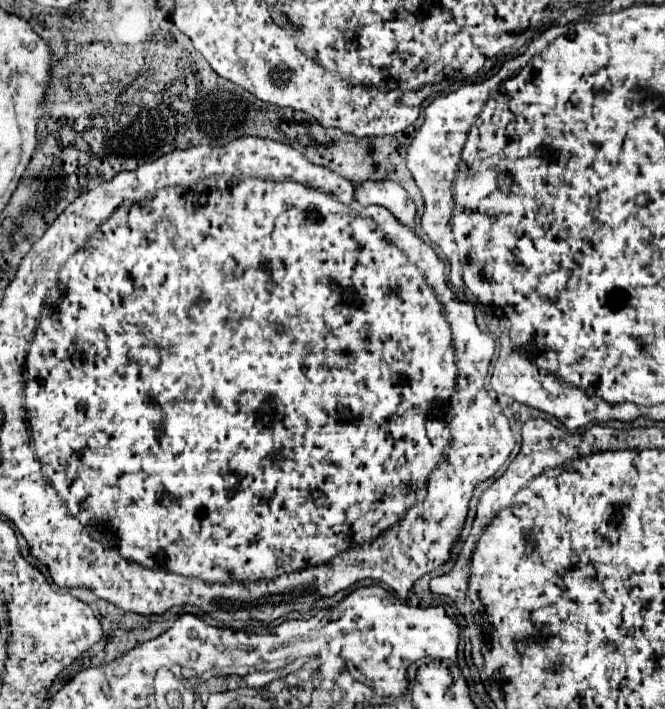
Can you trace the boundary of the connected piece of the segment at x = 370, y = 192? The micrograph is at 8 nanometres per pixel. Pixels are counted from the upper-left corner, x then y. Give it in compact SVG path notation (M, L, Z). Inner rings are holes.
M383 178L383 180L365 180L355 186L355 200L361 206L369 204L379 204L385 206L403 222L405 226L415 226L415 204L407 196L407 192L393 180Z

